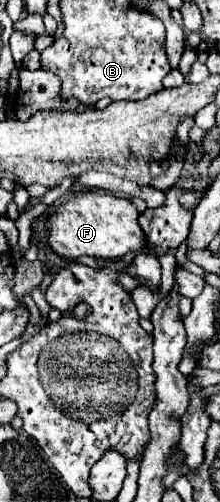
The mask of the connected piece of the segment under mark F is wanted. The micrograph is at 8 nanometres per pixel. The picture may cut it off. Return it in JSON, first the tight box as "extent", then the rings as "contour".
{"extent":[45,191,147,259],"contour":[[[81,191],[45,217],[49,235],[47,243],[57,255],[65,259],[77,259],[79,255],[89,255],[95,259],[119,259],[127,253],[147,253],[147,241],[137,217],[139,213],[129,199]]]}

